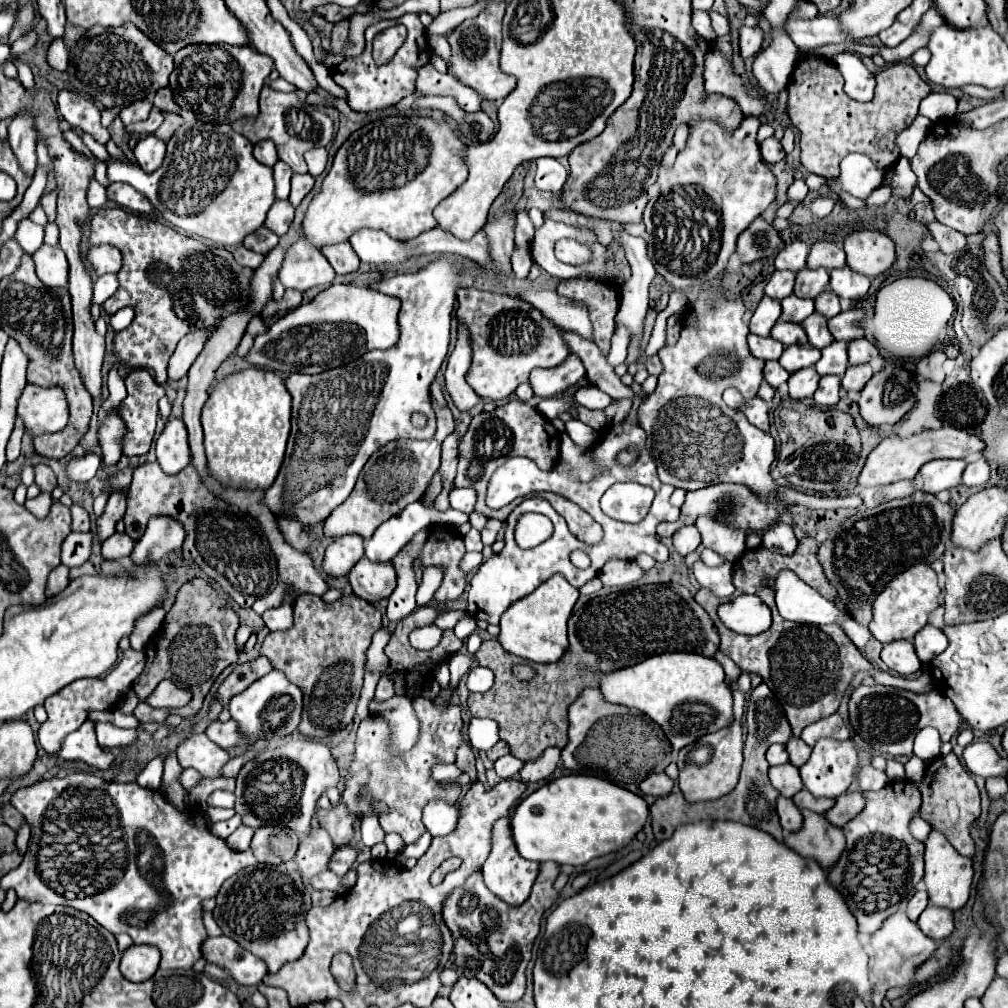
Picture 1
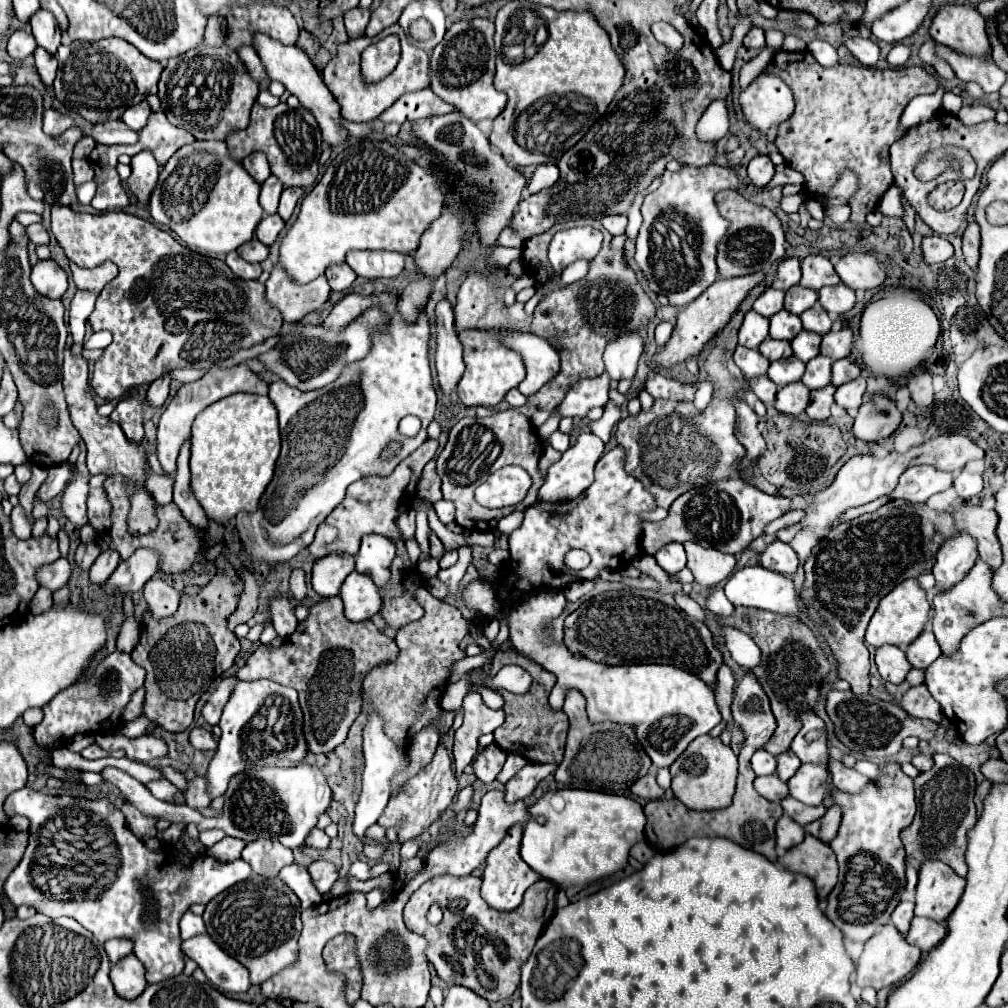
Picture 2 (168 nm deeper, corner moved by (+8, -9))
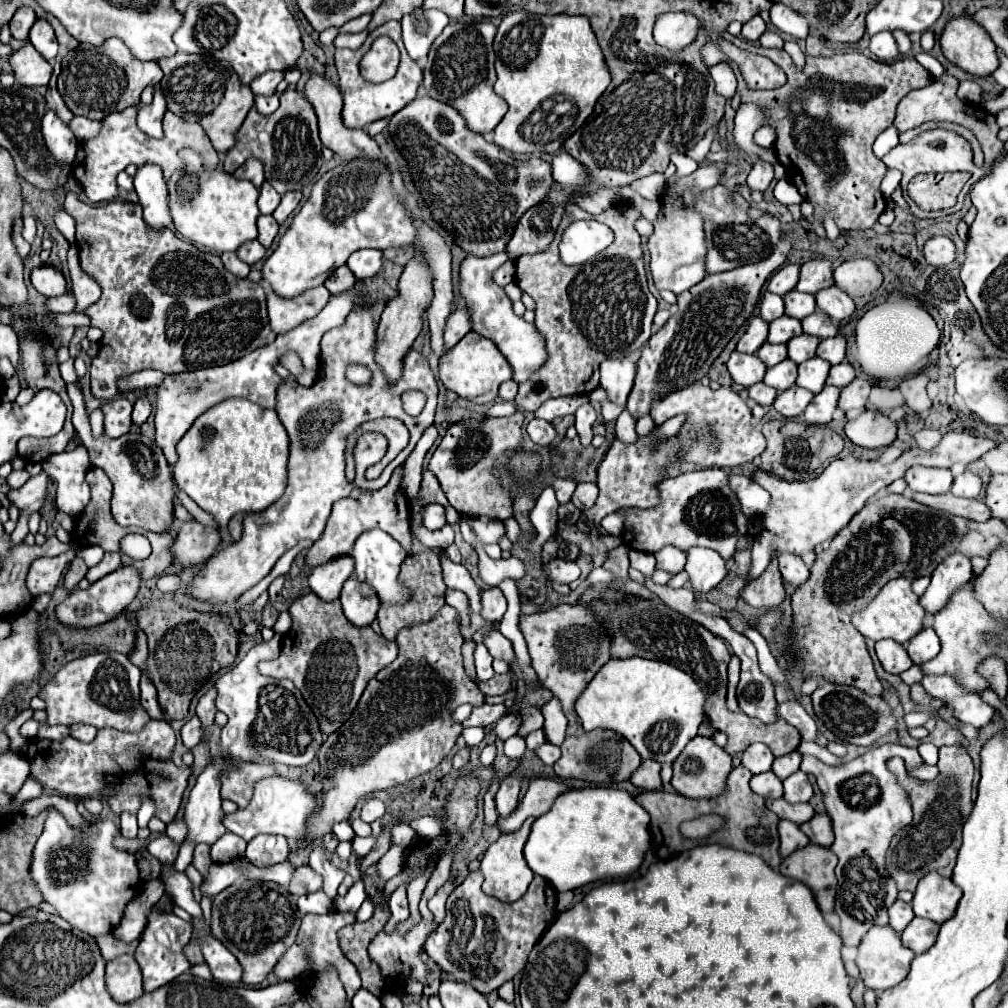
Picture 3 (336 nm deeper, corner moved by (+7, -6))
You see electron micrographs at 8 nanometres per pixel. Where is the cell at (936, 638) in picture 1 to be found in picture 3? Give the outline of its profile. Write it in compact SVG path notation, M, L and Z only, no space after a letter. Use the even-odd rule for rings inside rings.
M925 627L919 631L909 643L907 643L907 653L913 663L921 665L929 659L933 659L939 653L939 637L931 627Z

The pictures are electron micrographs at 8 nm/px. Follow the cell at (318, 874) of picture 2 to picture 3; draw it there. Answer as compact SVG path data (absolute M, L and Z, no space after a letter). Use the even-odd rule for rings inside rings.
M309 865L297 867L297 877L293 877L293 885L289 885L289 891L293 895L303 895L303 893L315 893L323 889L323 877L315 873Z

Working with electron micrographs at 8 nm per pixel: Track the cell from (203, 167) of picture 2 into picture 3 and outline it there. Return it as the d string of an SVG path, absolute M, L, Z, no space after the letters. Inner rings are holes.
M193 149L179 153L183 167L179 167L167 181L169 187L169 211L175 229L193 245L211 253L235 251L245 241L257 239L257 197L259 189L245 179L237 179L223 169L207 169L203 159Z

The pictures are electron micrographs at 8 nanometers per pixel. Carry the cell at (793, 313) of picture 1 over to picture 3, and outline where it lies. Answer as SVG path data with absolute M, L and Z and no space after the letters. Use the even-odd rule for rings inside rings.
M783 315L769 323L769 343L787 343L789 339L801 335L801 321L789 315Z

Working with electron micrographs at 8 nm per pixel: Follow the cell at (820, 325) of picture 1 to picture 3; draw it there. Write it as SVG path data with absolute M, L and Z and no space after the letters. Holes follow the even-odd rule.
M801 335L801 337L793 337L787 343L789 349L789 359L793 359L795 363L803 363L807 359L811 359L815 355L815 349L819 345L819 339L813 335Z

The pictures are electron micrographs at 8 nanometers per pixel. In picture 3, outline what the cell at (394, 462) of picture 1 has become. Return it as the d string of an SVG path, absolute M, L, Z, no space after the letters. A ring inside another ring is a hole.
M403 465L397 467L393 471L391 481L379 489L379 491L365 491L365 489L353 489L349 493L349 497L337 501L333 505L333 511L325 523L325 531L323 535L309 547L307 555L305 555L305 563L309 567L317 567L321 563L327 563L329 559L341 557L341 555L349 555L357 537L367 531L367 529L381 529L385 533L389 533L407 553L413 547L413 537L409 533L409 503L407 499L401 495L401 479L403 479ZM399 503L401 503L401 511L399 511Z

